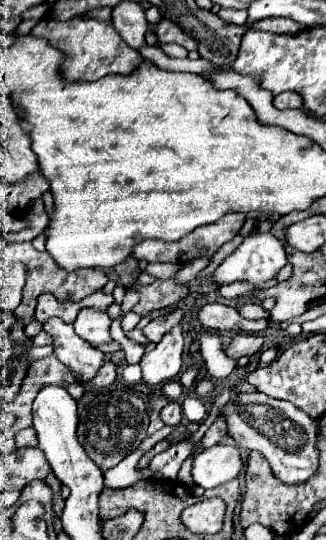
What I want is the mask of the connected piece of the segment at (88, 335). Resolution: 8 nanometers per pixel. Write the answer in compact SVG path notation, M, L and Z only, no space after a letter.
M89 308L81 310L75 320L75 332L81 338L89 340L95 348L99 348L101 344L113 342L109 326L111 326L111 318L105 312L97 312L97 310L89 310Z

